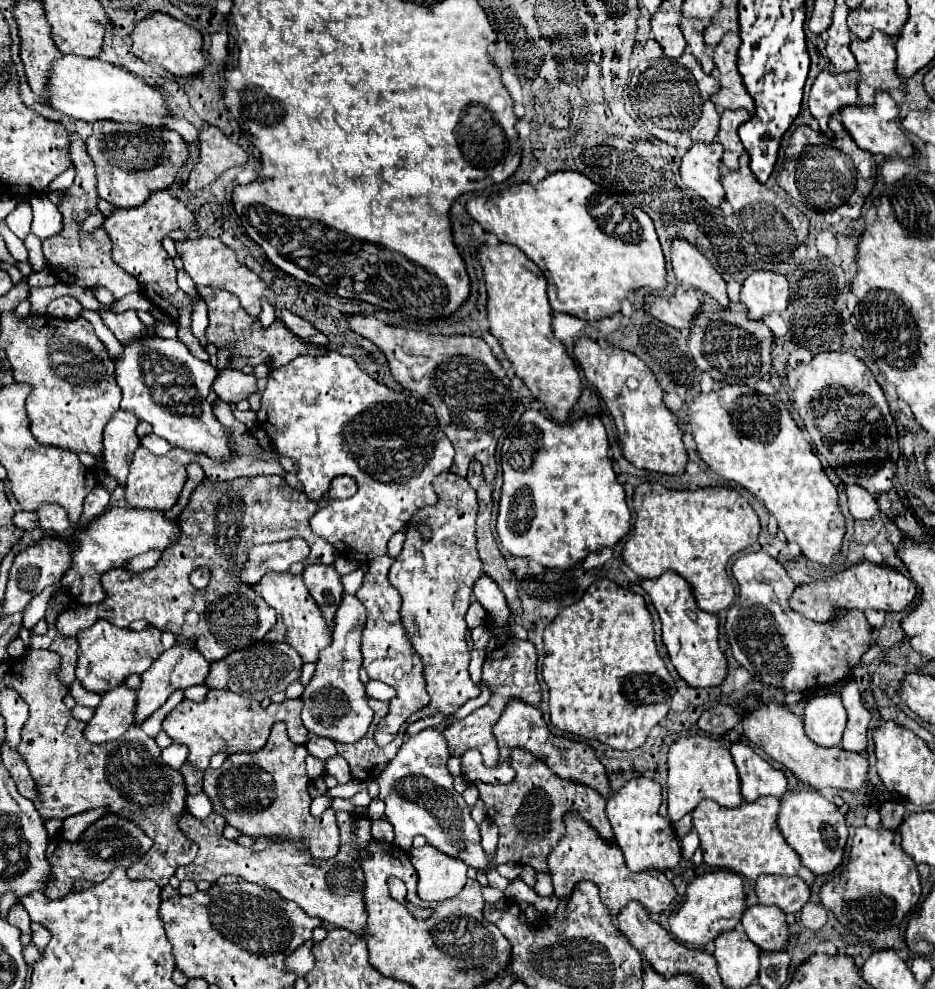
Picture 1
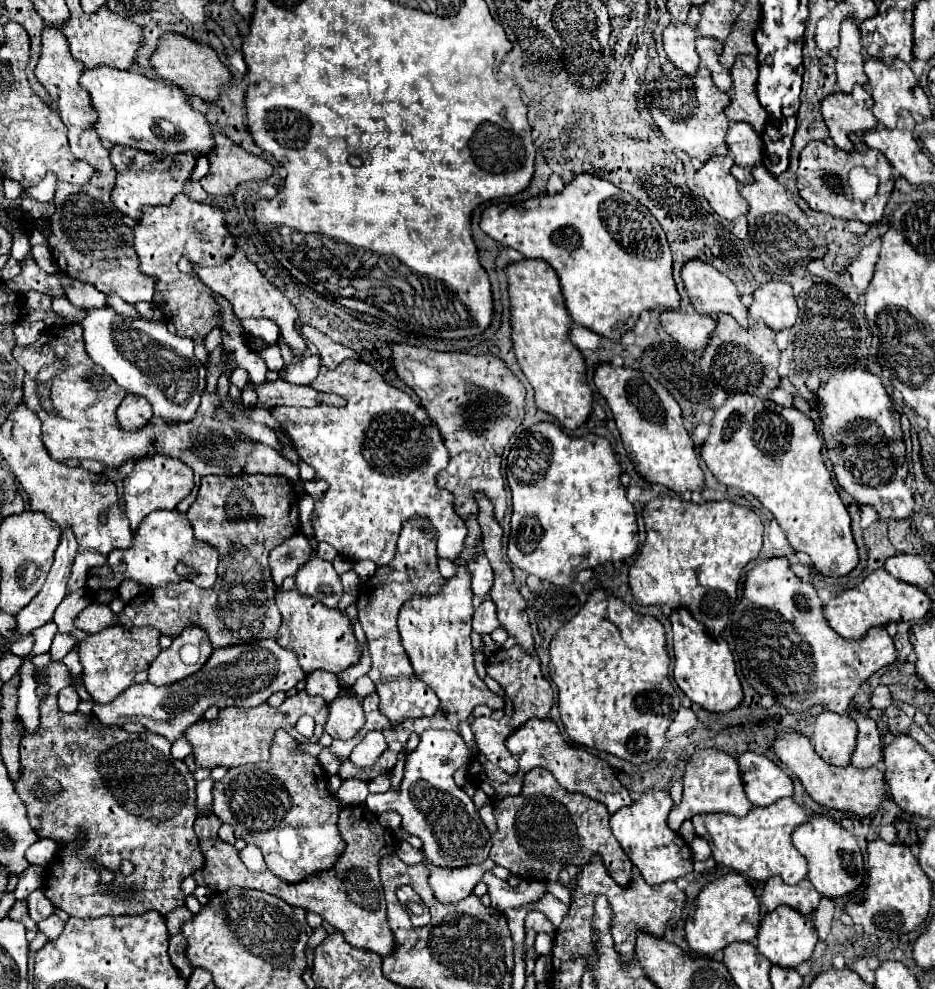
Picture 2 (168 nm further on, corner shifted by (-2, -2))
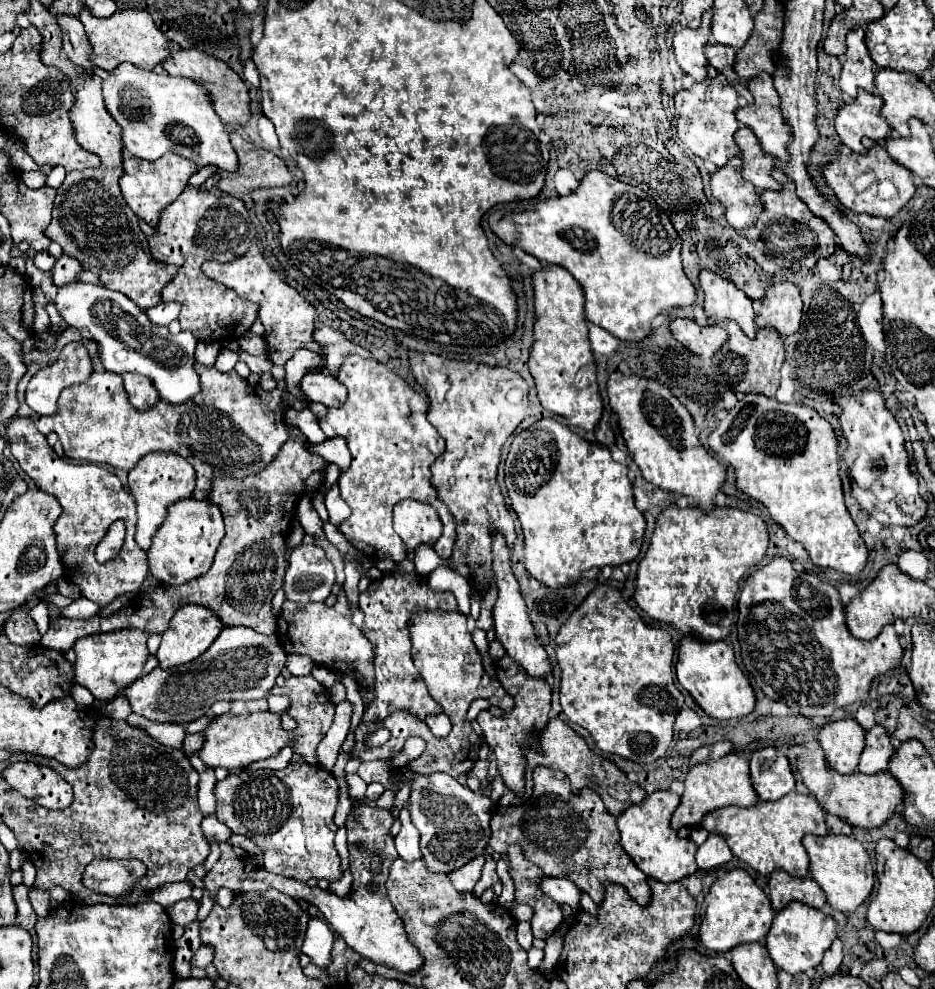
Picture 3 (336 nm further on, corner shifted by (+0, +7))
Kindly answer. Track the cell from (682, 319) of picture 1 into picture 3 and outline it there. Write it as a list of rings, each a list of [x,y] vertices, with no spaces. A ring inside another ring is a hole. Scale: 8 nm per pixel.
[[[674,319],[670,323],[670,331],[674,339],[678,339],[698,357],[712,357],[728,339],[726,331],[720,325],[700,327],[690,319]]]

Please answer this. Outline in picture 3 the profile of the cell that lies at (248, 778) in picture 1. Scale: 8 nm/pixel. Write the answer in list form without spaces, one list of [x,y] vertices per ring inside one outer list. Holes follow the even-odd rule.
[[[292,755],[292,761],[282,771],[256,771],[256,773],[230,773],[224,781],[216,783],[216,817],[228,825],[232,833],[250,837],[264,855],[264,869],[274,875],[284,875],[296,881],[328,879],[336,881],[342,877],[340,855],[334,847],[334,809],[340,799],[338,783],[332,773],[326,773],[320,765],[308,765],[300,755]]]

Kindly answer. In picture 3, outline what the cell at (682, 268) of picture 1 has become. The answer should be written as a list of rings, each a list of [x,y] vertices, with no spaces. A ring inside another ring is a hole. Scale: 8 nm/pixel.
[[[700,271],[700,283],[706,295],[706,315],[708,315],[708,325],[720,325],[724,321],[736,321],[742,331],[754,339],[758,333],[756,327],[756,311],[754,311],[754,303],[752,299],[748,299],[746,295],[742,295],[742,291],[722,279],[720,275],[712,273],[712,271]]]

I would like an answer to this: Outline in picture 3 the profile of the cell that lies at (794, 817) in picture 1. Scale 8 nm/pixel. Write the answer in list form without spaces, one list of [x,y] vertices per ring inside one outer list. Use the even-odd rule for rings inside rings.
[[[828,833],[826,837],[806,835],[804,847],[810,857],[810,875],[824,889],[828,905],[840,913],[854,913],[870,897],[874,887],[874,869],[862,843],[854,837]]]

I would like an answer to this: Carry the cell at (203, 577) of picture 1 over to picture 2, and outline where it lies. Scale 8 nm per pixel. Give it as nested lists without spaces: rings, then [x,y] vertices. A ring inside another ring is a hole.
[[[156,510],[156,512],[148,514],[142,520],[140,528],[134,532],[132,548],[114,550],[114,552],[118,554],[118,558],[112,560],[114,568],[102,568],[102,570],[98,570],[98,574],[90,572],[88,584],[92,582],[92,578],[96,578],[98,588],[116,590],[118,584],[122,582],[122,578],[132,578],[132,580],[144,584],[146,588],[164,586],[168,582],[178,582],[180,580],[180,576],[174,572],[174,566],[180,560],[184,564],[188,564],[196,572],[196,576],[193,576],[192,580],[196,586],[208,589],[212,588],[216,582],[216,568],[218,568],[218,552],[216,552],[216,548],[212,548],[206,542],[196,540],[186,514],[182,514],[178,510]]]

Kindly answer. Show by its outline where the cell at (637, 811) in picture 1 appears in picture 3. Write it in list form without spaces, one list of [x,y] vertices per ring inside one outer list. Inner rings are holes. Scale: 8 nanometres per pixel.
[[[656,791],[648,795],[642,803],[632,805],[628,811],[624,811],[618,817],[618,829],[622,835],[620,845],[632,857],[632,861],[640,871],[644,871],[648,877],[662,883],[674,883],[698,871],[698,865],[694,861],[698,847],[690,839],[674,839],[676,831],[670,827],[670,819],[678,803],[680,803],[680,797],[676,793]]]

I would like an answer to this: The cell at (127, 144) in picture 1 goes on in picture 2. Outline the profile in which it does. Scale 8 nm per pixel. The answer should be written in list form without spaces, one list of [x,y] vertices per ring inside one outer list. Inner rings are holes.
[[[122,144],[110,146],[110,160],[116,168],[116,184],[112,190],[112,204],[126,216],[138,220],[142,216],[142,206],[162,206],[170,204],[176,194],[182,192],[182,186],[186,178],[190,178],[196,156],[186,152],[186,154],[176,154],[176,156],[162,156],[160,162],[156,156],[148,152],[136,152],[134,148],[124,148]]]

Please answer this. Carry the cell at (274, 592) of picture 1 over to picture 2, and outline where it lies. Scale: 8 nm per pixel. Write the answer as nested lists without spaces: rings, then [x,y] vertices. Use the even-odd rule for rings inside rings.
[[[296,588],[292,590],[276,590],[276,606],[282,614],[282,624],[278,630],[278,644],[284,648],[292,648],[298,654],[300,666],[304,672],[314,672],[322,668],[326,672],[340,674],[360,660],[360,646],[354,638],[350,620],[344,612],[326,608],[324,604],[312,600],[310,596],[300,596]]]

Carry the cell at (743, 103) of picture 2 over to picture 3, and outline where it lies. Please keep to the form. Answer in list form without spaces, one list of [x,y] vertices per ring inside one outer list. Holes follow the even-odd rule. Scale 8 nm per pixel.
[[[762,71],[756,79],[748,81],[748,89],[754,95],[754,103],[738,109],[738,121],[754,131],[766,153],[774,155],[776,159],[790,159],[790,155],[786,155],[790,125],[780,111],[780,99],[778,91],[774,89],[772,75]]]

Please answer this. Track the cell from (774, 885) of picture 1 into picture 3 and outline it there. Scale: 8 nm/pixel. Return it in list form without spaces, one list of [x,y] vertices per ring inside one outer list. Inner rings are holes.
[[[780,869],[772,873],[768,885],[770,885],[770,901],[776,911],[780,911],[792,901],[798,901],[816,909],[820,909],[826,903],[824,891],[810,877],[804,877],[804,879],[792,877]]]

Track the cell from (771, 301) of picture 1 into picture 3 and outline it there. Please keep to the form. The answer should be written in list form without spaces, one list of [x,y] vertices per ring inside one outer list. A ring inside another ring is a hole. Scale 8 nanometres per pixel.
[[[774,283],[762,299],[762,311],[756,319],[760,329],[774,327],[782,337],[794,335],[802,321],[802,299],[794,283]]]

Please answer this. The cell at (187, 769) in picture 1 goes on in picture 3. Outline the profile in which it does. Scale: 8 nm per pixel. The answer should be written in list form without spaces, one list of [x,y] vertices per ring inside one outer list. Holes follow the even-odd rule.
[[[194,733],[194,735],[186,735],[186,737],[184,737],[184,747],[186,747],[186,751],[190,751],[190,753],[200,751],[202,745],[204,745],[204,733]]]

